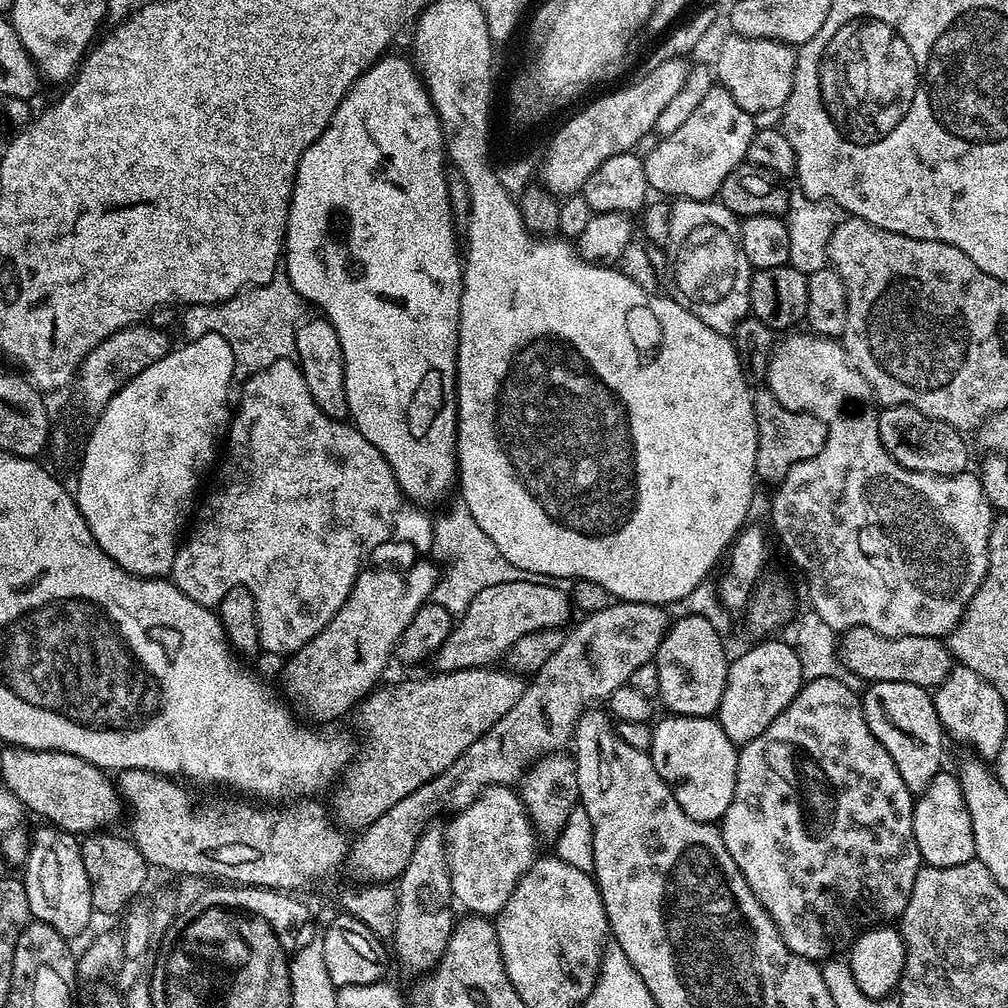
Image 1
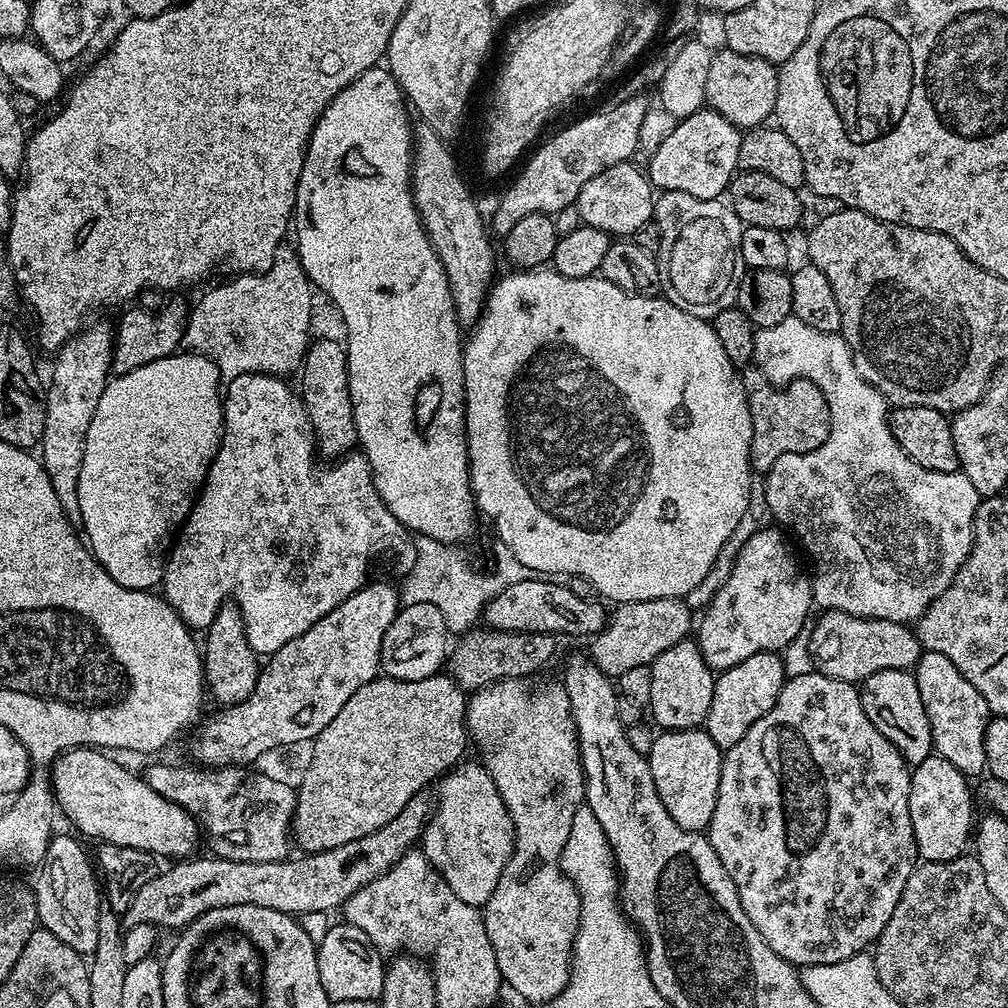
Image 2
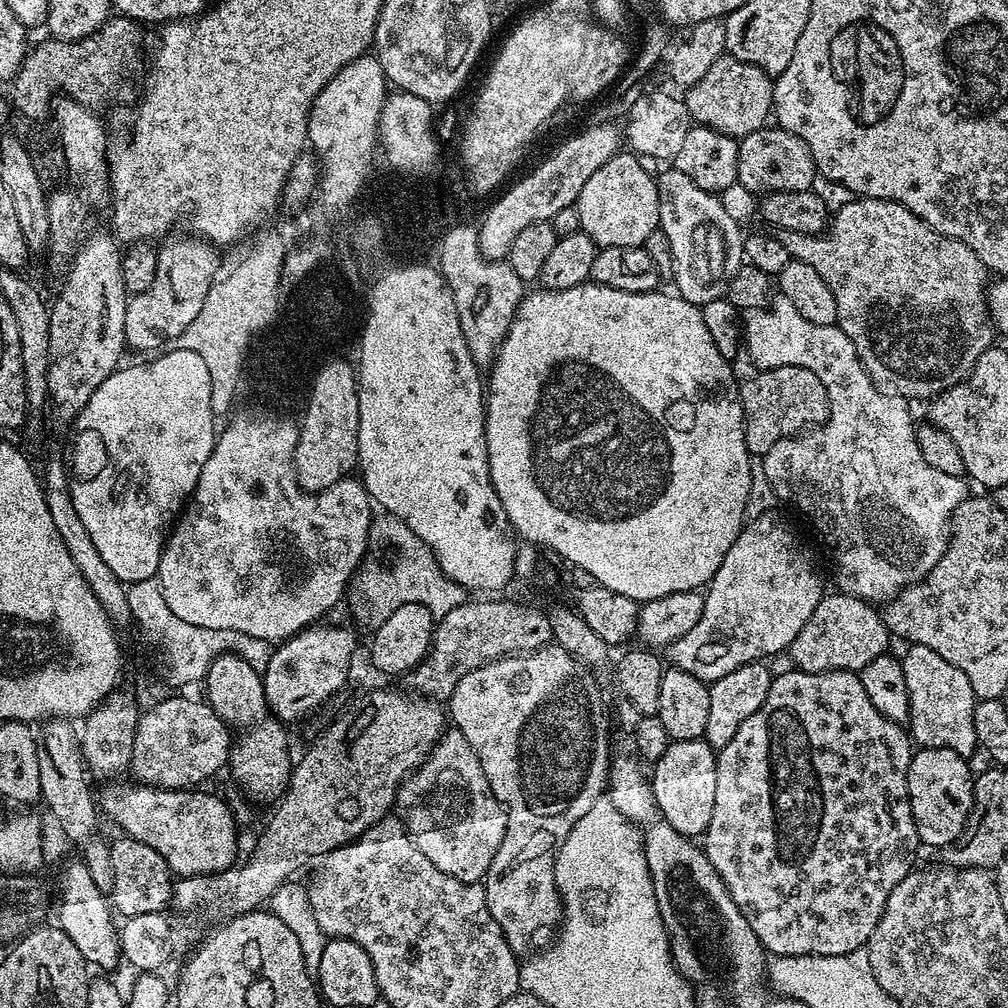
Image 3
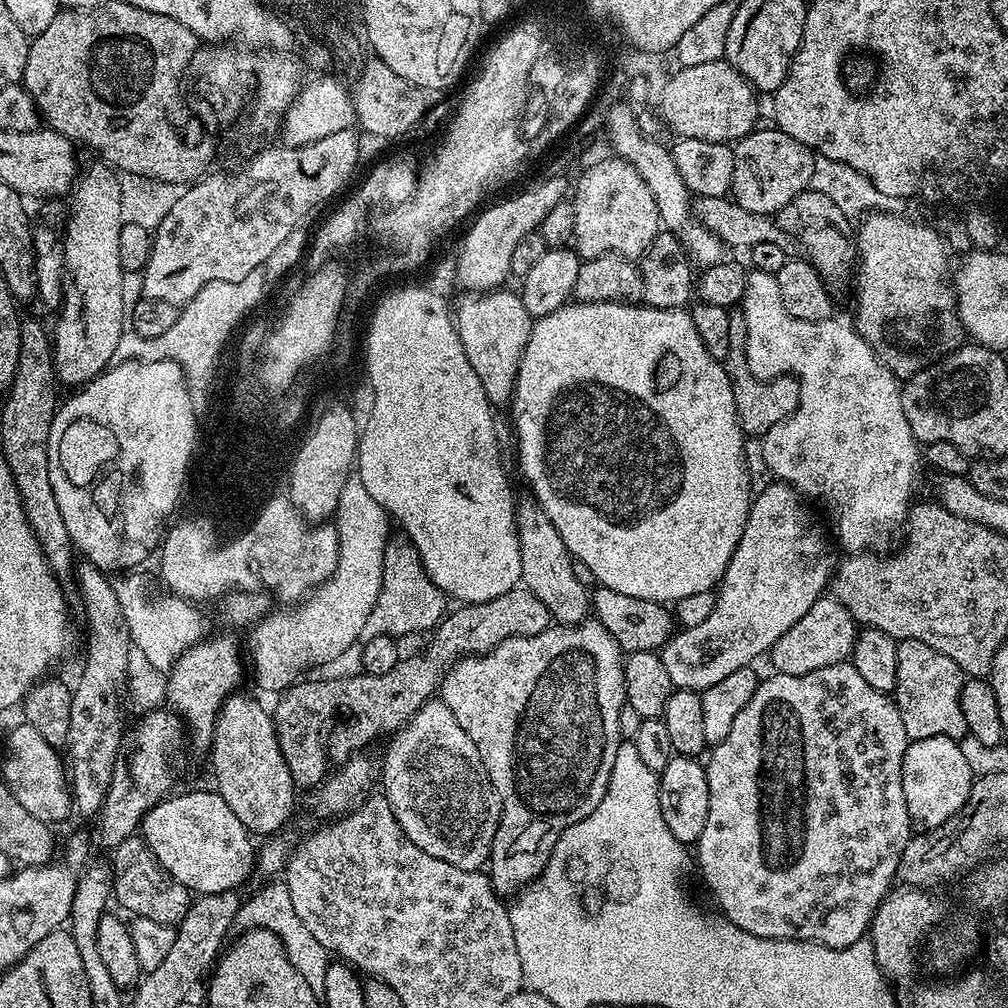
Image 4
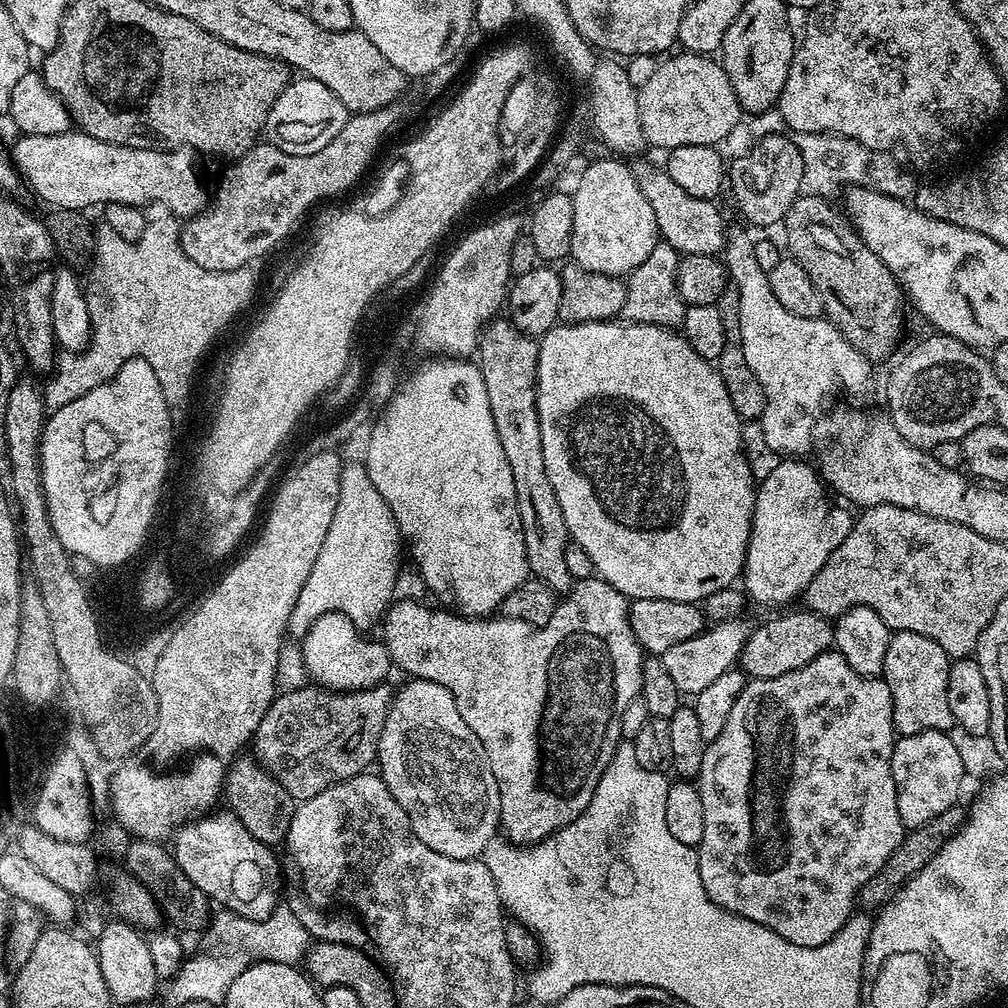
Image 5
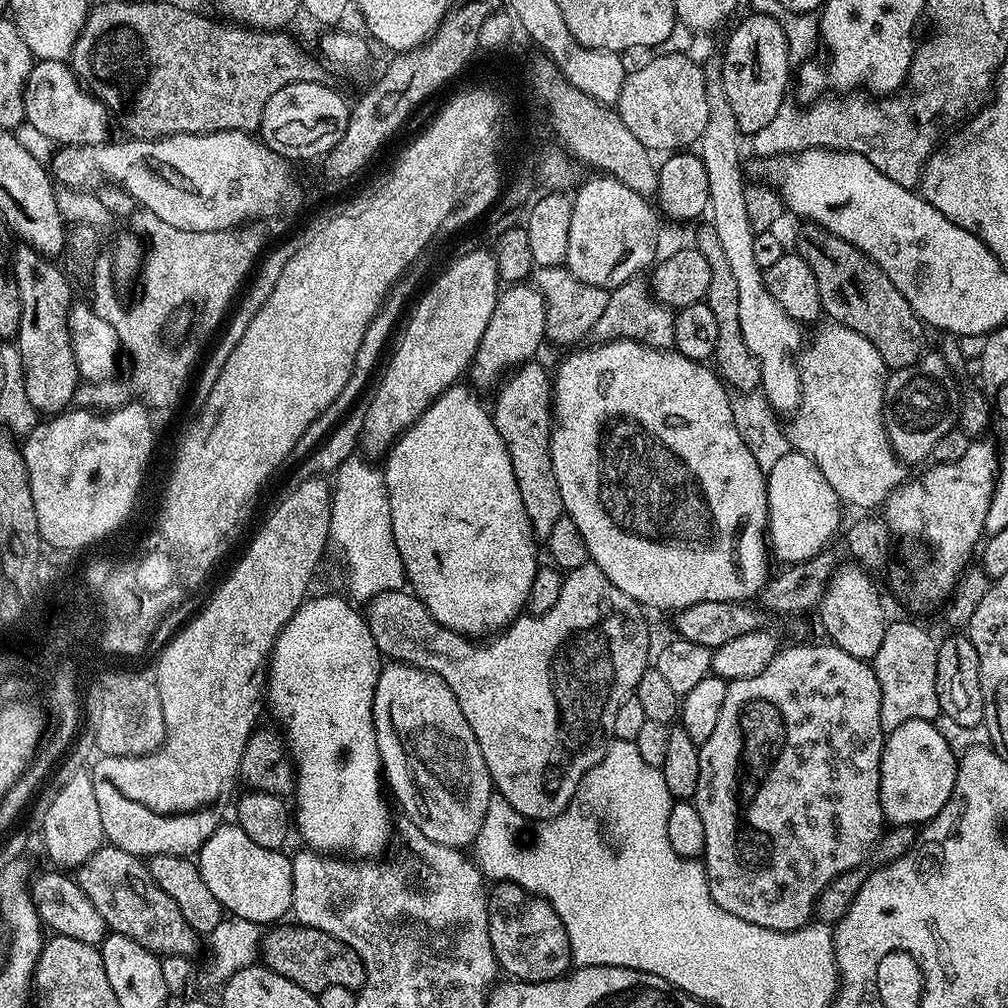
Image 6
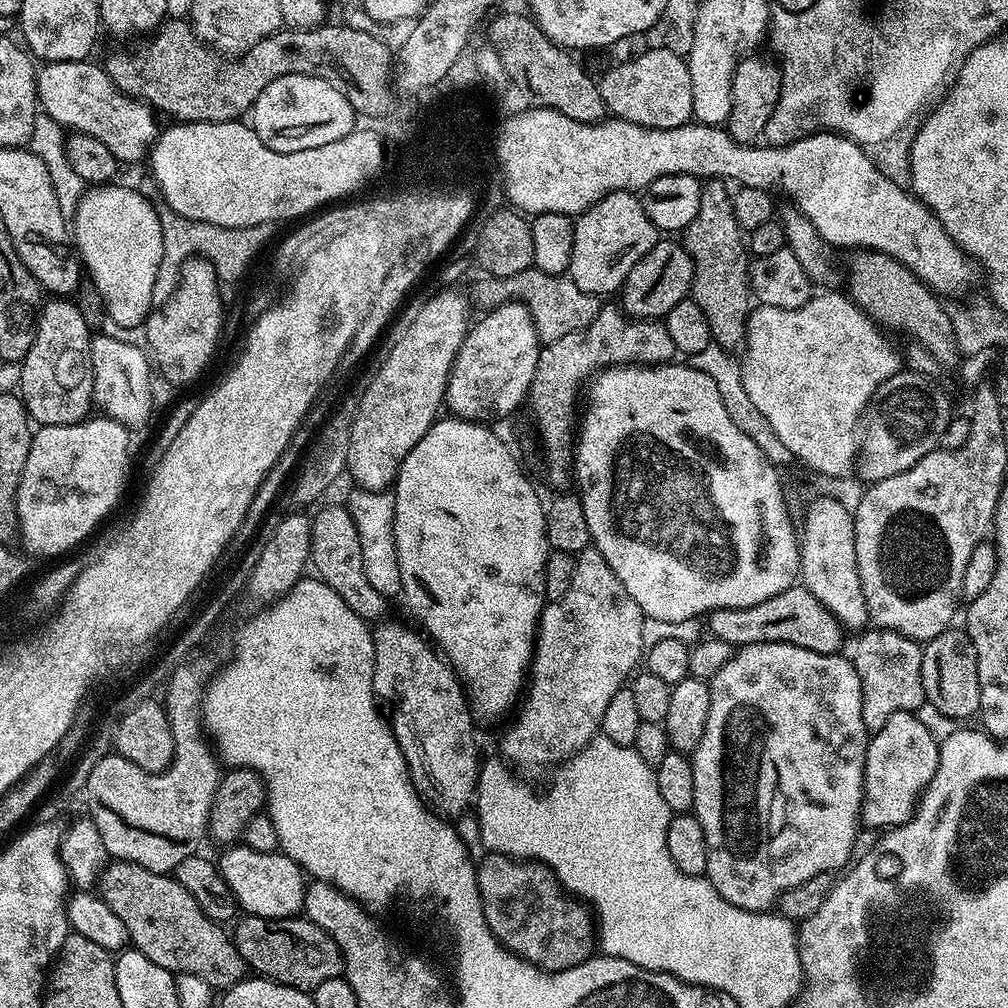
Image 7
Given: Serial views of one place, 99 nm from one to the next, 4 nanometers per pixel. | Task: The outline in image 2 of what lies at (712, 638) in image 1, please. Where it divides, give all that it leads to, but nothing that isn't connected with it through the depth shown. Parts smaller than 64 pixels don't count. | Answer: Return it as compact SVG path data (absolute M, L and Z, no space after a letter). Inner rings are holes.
M691 639L678 642L670 646L670 650L658 654L650 667L652 678L647 707L650 716L661 724L659 727L669 732L700 728L710 714L710 702L714 702L716 676L713 669L700 658L697 645Z

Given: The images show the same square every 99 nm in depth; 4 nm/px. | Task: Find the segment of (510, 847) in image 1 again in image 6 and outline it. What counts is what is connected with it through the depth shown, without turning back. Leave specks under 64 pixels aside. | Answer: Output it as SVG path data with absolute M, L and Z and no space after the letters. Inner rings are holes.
M399 662L385 663L374 694L372 721L376 727L382 776L390 792L392 787L404 811L401 813L414 822L430 842L461 850L467 849L467 844L468 847L475 845L478 830L482 830L482 818L486 818L486 806L490 806L494 798L494 789L486 758L482 758L482 746L478 746L478 738L474 730L470 730L470 722L466 722L466 714L462 714L462 706L458 706L458 698L454 698L450 686L433 672Z

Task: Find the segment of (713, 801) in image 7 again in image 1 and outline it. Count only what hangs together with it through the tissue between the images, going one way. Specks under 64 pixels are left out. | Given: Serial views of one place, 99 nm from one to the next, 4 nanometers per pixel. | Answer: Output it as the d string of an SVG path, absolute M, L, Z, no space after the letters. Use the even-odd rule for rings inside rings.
M834 677L818 678L801 684L794 702L790 702L790 706L786 706L786 710L782 710L782 714L778 714L778 718L774 718L774 722L770 722L770 726L766 726L758 738L754 738L754 742L743 745L736 757L738 774L734 782L734 798L730 798L730 806L718 824L722 842L726 842L726 850L730 850L730 858L734 858L734 866L742 870L742 878L746 878L750 890L754 890L754 898L758 898L758 902L770 914L782 942L786 942L794 954L807 960L827 961L839 953L836 952L839 948L847 949L860 933L885 922L895 921L904 913L906 902L910 902L910 890L914 890L914 878L918 878L918 870L922 867L918 842L914 842L914 793L906 786L906 782L902 782L898 766L894 766L894 758L890 758L882 742L870 734L857 689L844 684L843 679Z

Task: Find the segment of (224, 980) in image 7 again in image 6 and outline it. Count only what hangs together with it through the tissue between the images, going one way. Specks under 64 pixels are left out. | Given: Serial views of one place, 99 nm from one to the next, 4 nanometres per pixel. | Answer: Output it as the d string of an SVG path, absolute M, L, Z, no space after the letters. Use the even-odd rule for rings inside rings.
M105 846L99 848L85 864L80 865L74 879L86 894L86 898L90 898L90 902L94 902L98 914L102 914L102 918L112 932L122 934L126 938L134 938L134 942L146 946L146 950L155 952L161 957L195 957L197 932L186 922L186 918L182 916L182 910L178 910L178 902L174 902L174 898L170 898L170 894L166 894L166 890L162 890L162 886L158 886L152 881L147 863L141 857L130 855L121 848Z

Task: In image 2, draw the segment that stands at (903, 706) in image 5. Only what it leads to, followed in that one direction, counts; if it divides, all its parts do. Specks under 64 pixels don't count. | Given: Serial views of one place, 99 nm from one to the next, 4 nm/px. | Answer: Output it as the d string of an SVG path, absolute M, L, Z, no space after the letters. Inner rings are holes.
M921 651L914 669L918 694L922 694L922 706L926 708L926 718L930 720L930 734L935 755L954 762L958 770L969 778L975 778L987 769L984 735L988 729L990 713L982 694L966 682L966 678L946 658L946 654Z

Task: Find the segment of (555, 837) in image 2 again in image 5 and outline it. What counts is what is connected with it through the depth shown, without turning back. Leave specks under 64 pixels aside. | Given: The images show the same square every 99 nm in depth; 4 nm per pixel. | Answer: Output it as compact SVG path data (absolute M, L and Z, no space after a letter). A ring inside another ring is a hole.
M595 575L588 580L575 581L567 595L557 603L554 614L550 614L550 622L546 622L546 626L541 628L503 614L495 618L469 618L455 611L445 610L443 607L428 609L420 600L397 599L382 617L382 629L384 628L382 643L393 665L397 669L409 672L407 674L409 677L438 682L438 686L446 686L446 690L450 690L454 698L454 706L458 706L458 714L462 714L462 722L466 722L466 726L470 726L470 730L478 734L478 742L482 742L482 750L486 750L490 770L494 770L494 778L498 782L500 823L503 831L508 831L505 832L507 839L513 844L521 846L537 844L539 840L545 840L549 834L557 832L562 826L574 822L574 818L578 818L578 814L582 814L582 810L590 806L594 790L606 766L614 758L616 748L622 739L620 734L622 710L626 710L626 706L630 706L630 702L639 697L646 659L646 653L641 648L638 638L634 638L634 630L630 630L629 603L629 597L624 596L610 582L601 580Z

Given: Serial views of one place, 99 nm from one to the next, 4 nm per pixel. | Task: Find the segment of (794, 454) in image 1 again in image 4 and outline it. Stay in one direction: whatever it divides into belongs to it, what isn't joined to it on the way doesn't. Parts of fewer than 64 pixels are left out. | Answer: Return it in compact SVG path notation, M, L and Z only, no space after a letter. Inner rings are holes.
M732 310L729 311L728 317L730 318L730 350L722 363L730 378L730 386L734 390L734 406L738 414L738 422L745 437L762 438L775 424L792 415L800 401L800 382L795 378L759 380L746 362L746 318L744 313L740 310Z

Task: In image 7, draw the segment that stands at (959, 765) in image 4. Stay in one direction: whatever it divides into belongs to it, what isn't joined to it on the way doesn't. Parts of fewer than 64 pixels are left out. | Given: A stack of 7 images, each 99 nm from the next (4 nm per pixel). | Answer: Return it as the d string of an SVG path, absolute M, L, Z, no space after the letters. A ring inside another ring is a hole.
M899 712L890 714L886 718L886 726L882 730L871 733L868 749L866 750L866 764L864 766L864 801L860 807L861 821L872 828L887 830L897 828L899 824L905 824L912 813L924 789L934 778L934 772L938 770L938 758L940 757L940 745L938 741L930 736L916 712Z

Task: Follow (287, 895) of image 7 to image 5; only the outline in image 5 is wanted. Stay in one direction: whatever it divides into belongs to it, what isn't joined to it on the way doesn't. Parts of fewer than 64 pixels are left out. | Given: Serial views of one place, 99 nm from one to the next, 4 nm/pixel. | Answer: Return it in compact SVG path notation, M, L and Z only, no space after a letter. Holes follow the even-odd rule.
M216 810L205 814L176 829L170 851L175 856L178 866L182 866L182 874L202 890L221 909L237 912L242 918L262 920L271 917L271 912L282 900L282 864L269 845L258 842L242 822L227 810Z

